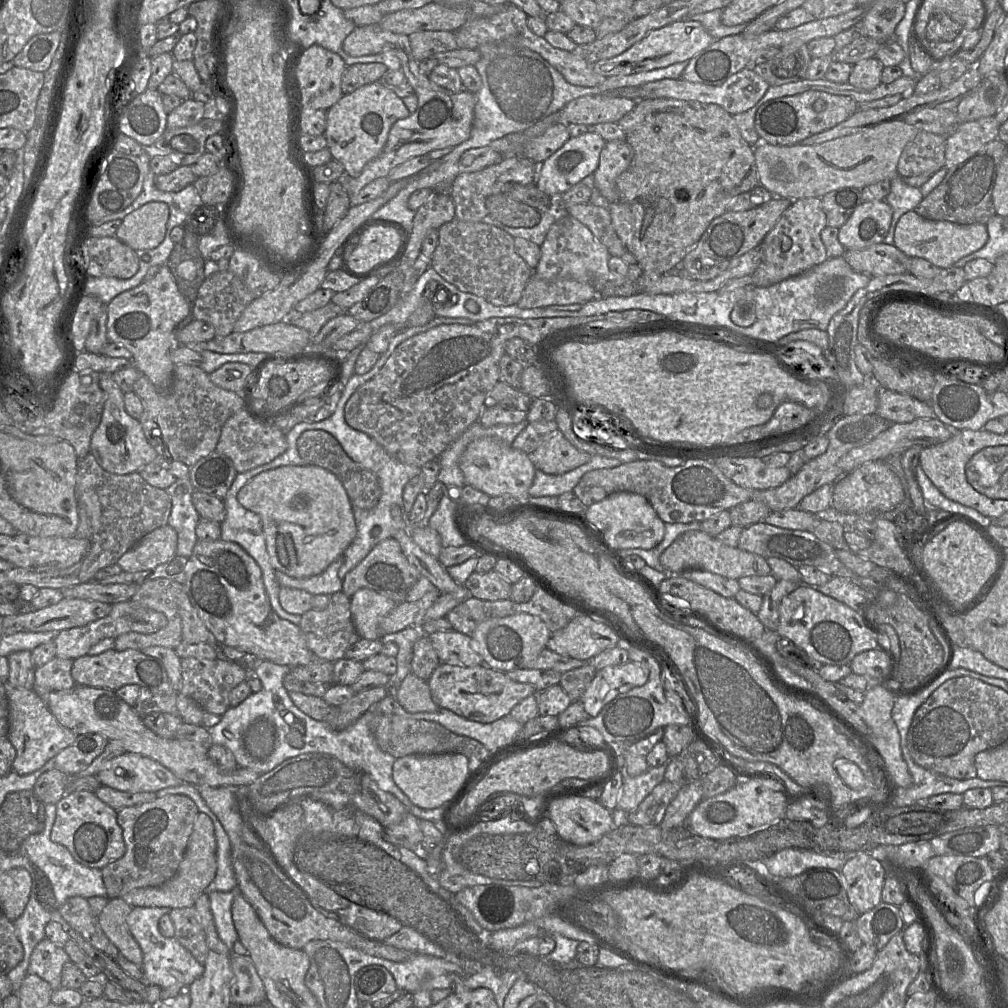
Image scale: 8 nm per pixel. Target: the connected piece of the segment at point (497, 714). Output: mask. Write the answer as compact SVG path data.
M441 662L427 680L435 704L468 720L491 723L510 713L526 697L537 694L536 688L527 683L511 680L507 675L487 665L462 666Z

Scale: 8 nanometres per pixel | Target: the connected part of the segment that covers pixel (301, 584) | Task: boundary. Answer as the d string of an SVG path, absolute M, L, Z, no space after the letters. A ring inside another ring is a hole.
M342 554L318 575L297 579L276 570L275 577L281 587L305 590L313 596L331 595L342 591L342 581L338 577L338 571L343 562Z

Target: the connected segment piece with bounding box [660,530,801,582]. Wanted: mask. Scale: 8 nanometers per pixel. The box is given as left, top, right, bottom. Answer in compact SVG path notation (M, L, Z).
M702 530L689 531L678 537L660 556L660 563L668 574L678 574L685 570L699 569L712 572L730 579L740 579L747 576L766 576L772 573L777 580L801 582L798 568L778 558L767 558L741 550L738 547L727 546L711 537Z

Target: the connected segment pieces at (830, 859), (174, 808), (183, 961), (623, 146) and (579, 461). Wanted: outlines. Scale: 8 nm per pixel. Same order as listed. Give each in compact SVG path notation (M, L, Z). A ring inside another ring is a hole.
M798 848L782 849L768 858L758 859L764 860L769 872L778 877L794 877L802 874L810 868L831 868L834 870L841 870L842 867L851 858L854 858L858 851L851 851L848 853L834 853L821 855L813 850L805 850Z
M179 794L119 809L117 822L122 828L125 853L101 869L106 896L109 899L122 897L133 889L157 887L170 880L183 858L198 812L189 797Z
M133 907L127 917L127 925L134 939L143 952L143 980L173 991L187 991L190 984L199 978L204 971L193 955L183 947L174 937L164 937L158 927L161 916L169 914L170 908L161 907Z
M626 141L607 142L600 153L594 175L595 187L608 203L618 199L616 179L629 167L633 150Z
M558 429L534 452L528 454L536 470L560 475L587 463L591 456L575 448Z

